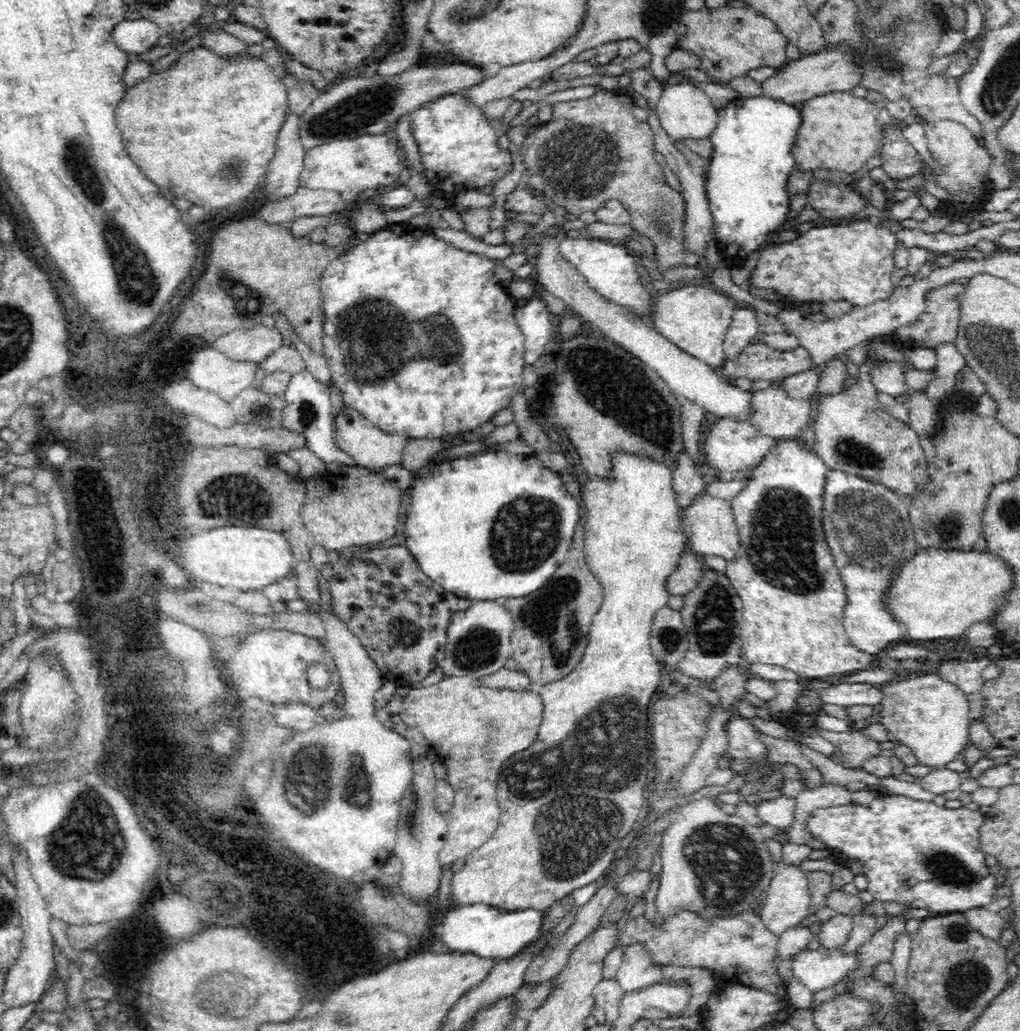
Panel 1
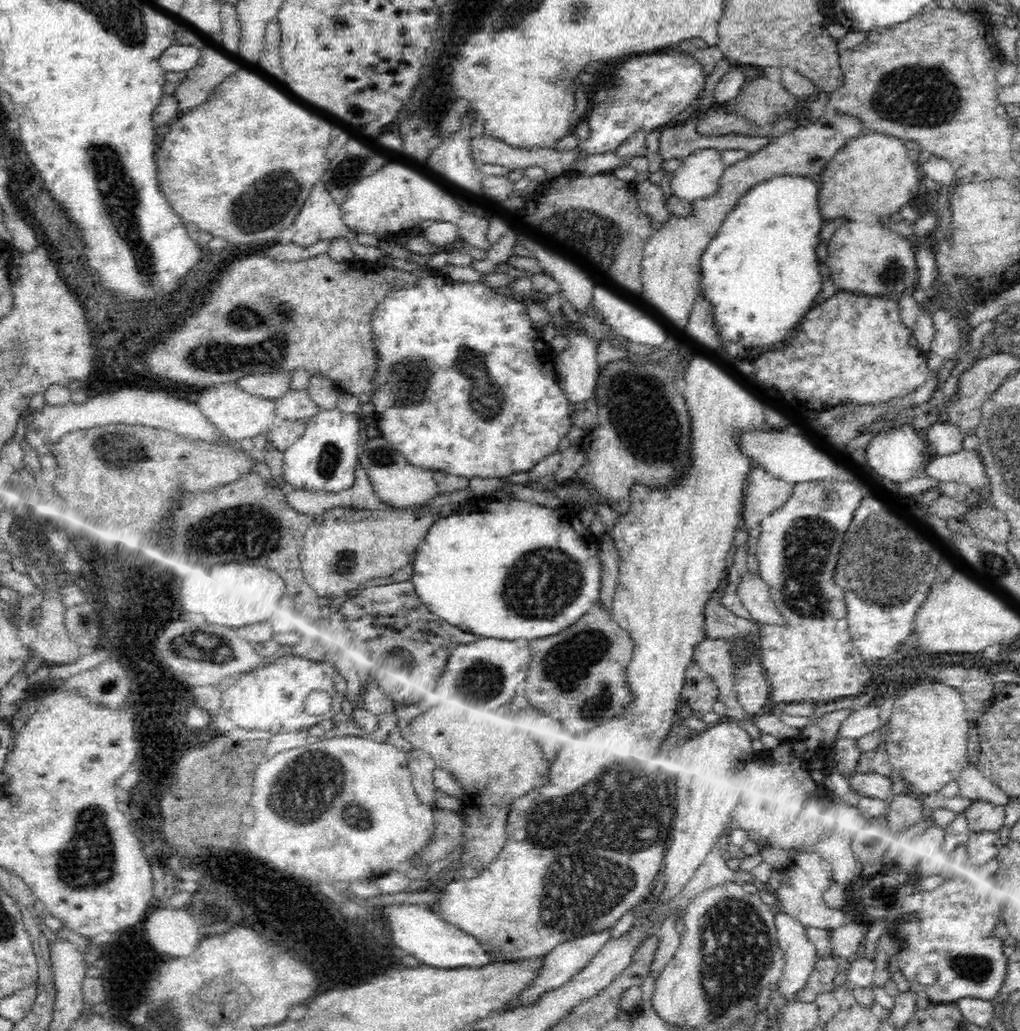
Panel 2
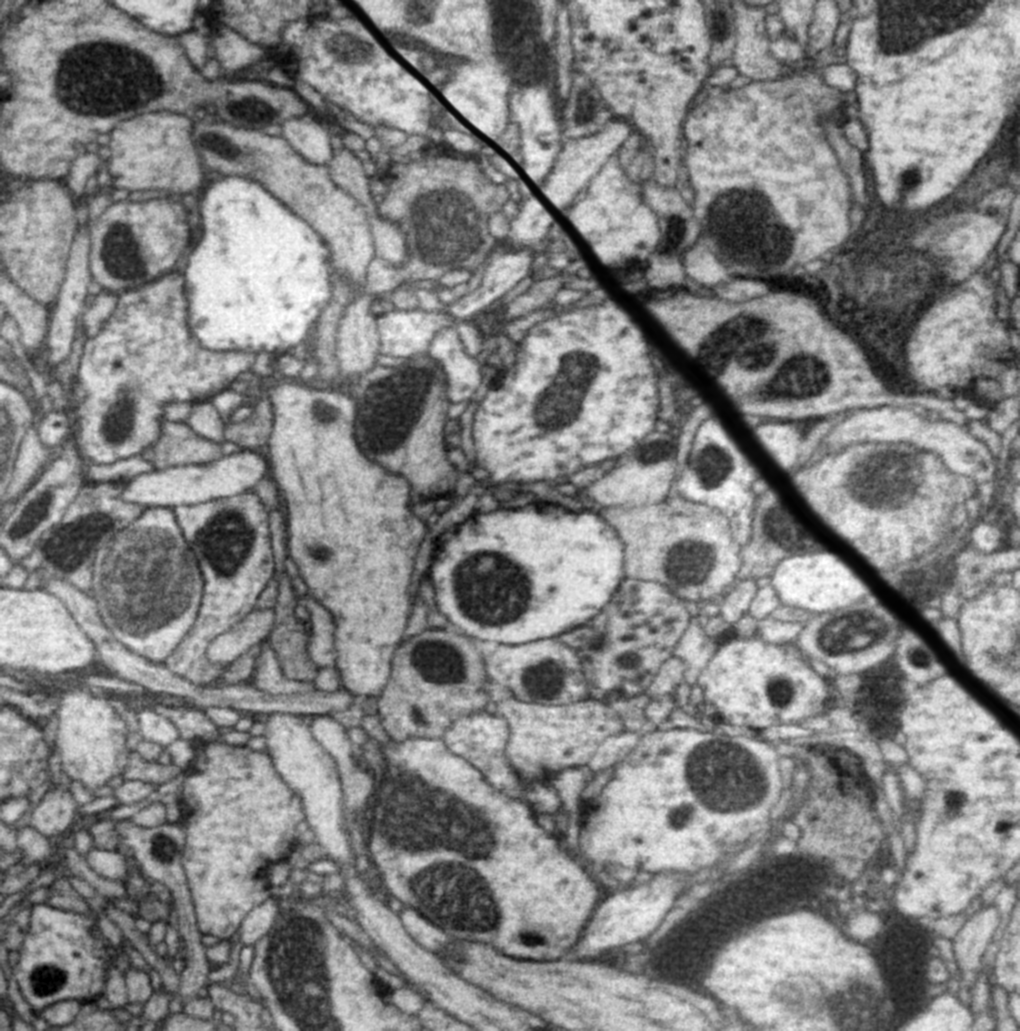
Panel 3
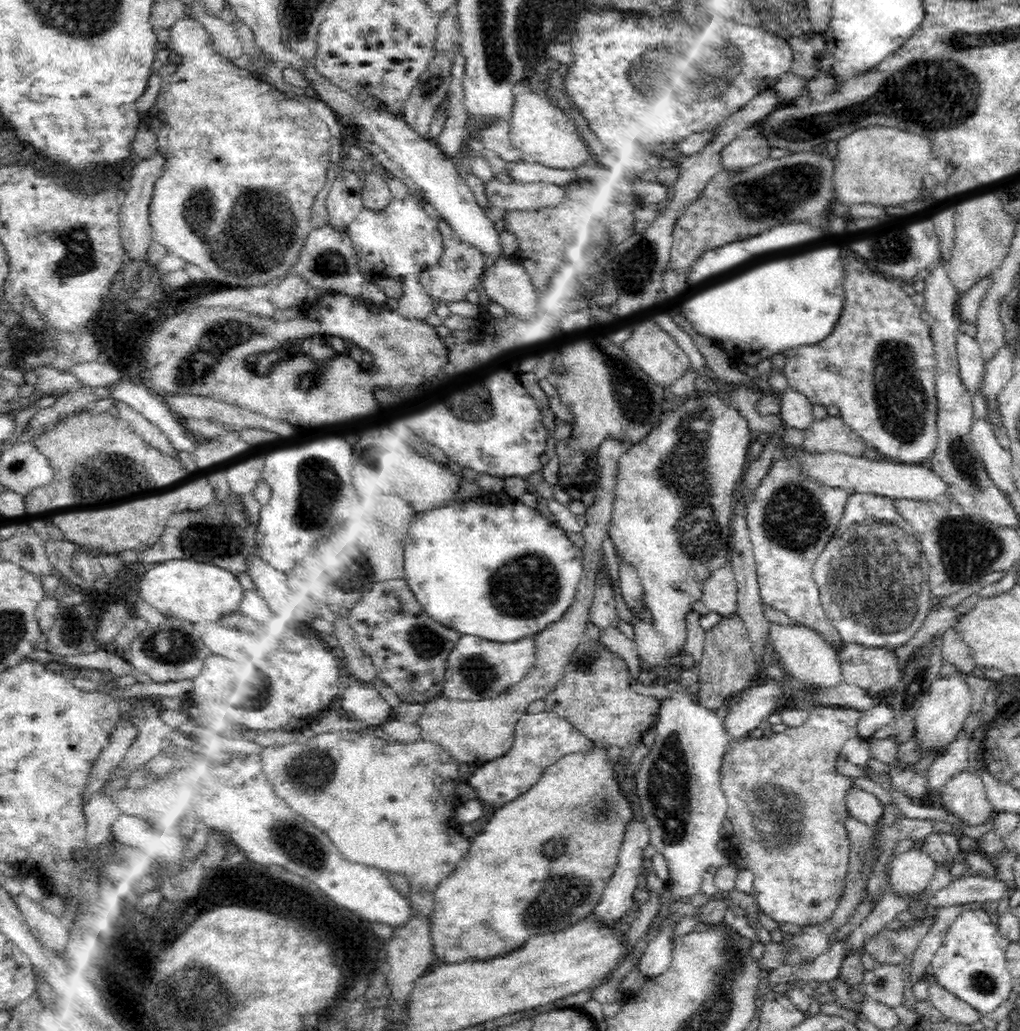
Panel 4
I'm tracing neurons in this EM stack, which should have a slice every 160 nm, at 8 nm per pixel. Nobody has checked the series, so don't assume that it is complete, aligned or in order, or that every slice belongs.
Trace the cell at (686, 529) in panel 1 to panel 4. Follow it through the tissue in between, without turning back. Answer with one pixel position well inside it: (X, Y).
(805, 657)

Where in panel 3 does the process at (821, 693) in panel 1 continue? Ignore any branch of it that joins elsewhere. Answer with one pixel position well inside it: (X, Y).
(156, 729)

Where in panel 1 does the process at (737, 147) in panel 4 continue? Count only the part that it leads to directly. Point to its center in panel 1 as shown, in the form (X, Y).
(684, 112)

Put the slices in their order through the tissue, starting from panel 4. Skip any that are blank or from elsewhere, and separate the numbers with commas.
4, 3, 2, 1

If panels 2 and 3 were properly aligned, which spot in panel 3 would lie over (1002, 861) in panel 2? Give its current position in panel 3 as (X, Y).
(18, 870)

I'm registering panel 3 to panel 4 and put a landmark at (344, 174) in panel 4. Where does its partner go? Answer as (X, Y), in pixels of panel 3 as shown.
(667, 167)

